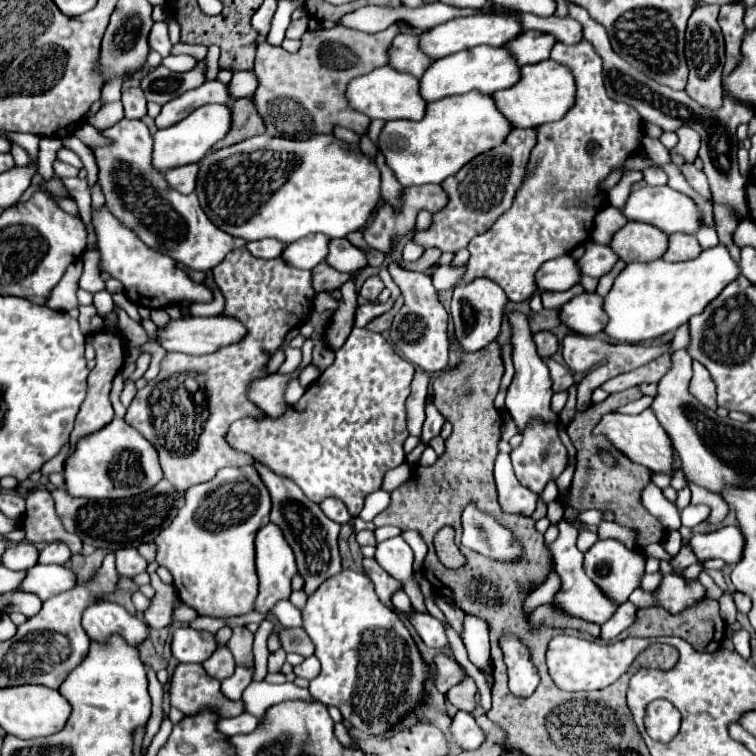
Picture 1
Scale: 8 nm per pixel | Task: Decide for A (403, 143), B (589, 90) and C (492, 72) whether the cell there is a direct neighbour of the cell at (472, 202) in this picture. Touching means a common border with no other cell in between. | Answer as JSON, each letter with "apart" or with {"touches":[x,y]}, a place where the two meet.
{"A":{"touches":[477,155]},"B":{"touches":[515,193]},"C":"apart"}

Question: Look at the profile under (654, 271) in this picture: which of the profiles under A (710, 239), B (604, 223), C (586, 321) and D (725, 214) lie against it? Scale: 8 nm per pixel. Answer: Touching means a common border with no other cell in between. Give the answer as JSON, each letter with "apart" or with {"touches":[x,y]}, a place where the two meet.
{"A":{"touches":[711,247]},"B":"apart","C":{"touches":[605,314]},"D":{"touches":[728,252]}}

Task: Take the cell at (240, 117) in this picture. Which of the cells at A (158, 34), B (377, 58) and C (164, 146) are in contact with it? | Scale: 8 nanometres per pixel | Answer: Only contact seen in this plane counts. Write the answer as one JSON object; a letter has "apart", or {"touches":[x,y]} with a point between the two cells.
{"A":"apart","B":{"touches":[259,115]},"C":{"touches":[227,131]}}

